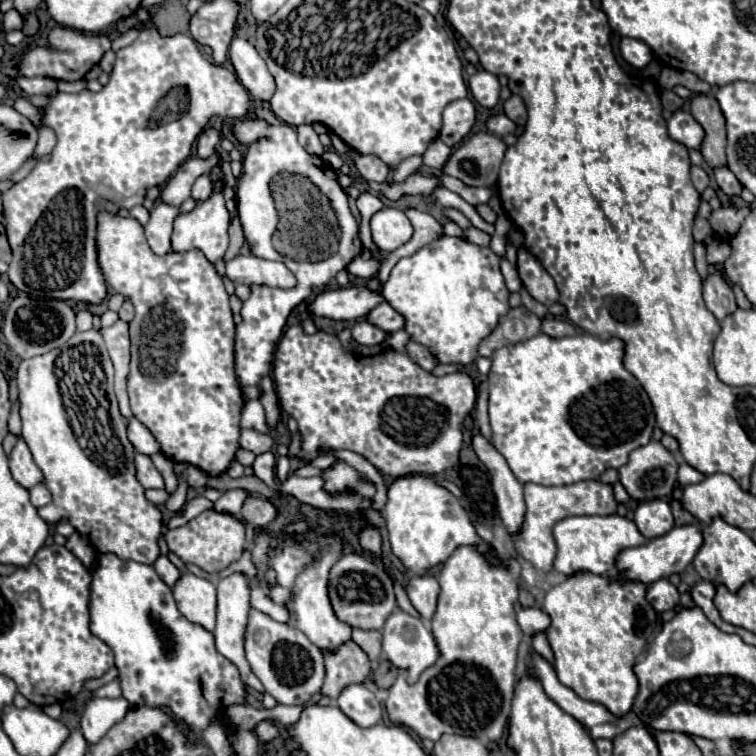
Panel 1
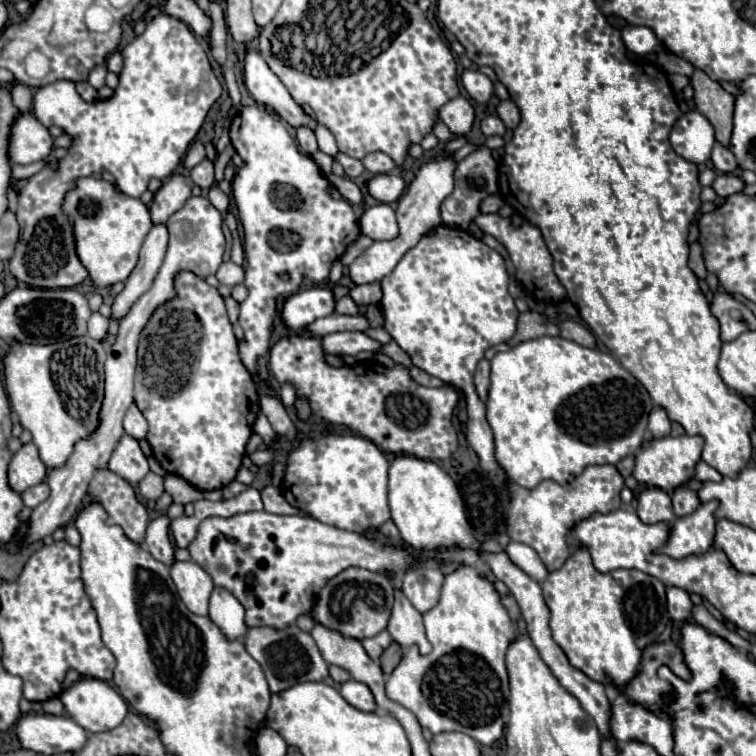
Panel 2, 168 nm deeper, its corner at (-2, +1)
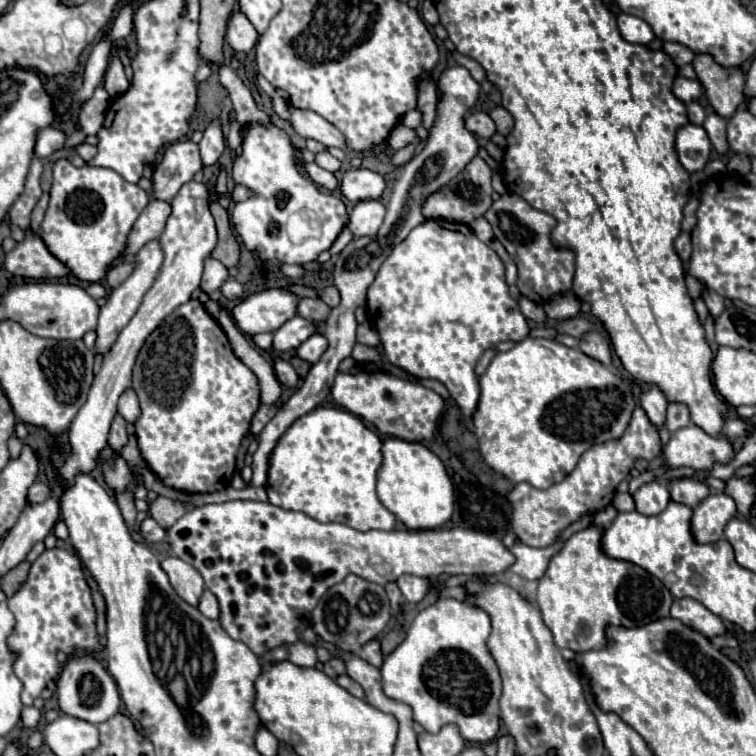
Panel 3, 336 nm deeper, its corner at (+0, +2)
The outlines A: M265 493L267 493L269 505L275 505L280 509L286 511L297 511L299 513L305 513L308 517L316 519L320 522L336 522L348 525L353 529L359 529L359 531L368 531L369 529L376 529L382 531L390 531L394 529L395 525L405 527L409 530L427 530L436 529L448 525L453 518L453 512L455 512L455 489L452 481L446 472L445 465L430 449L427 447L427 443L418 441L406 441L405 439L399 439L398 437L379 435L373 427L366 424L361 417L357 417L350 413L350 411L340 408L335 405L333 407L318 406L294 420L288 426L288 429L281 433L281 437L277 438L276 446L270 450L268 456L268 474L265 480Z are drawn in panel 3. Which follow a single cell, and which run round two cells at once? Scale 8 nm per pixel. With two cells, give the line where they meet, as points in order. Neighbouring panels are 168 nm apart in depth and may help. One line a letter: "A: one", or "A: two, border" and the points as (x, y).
A: two, border (382, 437), (380, 446), (381, 465), (376, 472), (376, 492), (379, 500), (397, 520)

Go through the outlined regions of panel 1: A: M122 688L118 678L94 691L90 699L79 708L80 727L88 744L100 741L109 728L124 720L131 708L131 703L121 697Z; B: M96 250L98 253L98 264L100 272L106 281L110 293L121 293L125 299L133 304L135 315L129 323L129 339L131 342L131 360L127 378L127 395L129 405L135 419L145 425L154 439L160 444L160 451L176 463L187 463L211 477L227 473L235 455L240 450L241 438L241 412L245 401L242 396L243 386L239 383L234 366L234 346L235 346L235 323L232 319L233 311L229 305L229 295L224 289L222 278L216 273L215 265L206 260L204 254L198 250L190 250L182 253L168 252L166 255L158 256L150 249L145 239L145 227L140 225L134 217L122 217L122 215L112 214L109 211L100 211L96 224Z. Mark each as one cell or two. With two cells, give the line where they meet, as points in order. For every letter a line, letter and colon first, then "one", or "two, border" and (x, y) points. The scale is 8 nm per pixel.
A: two, border (91, 695), (106, 697), (120, 697)
B: one

